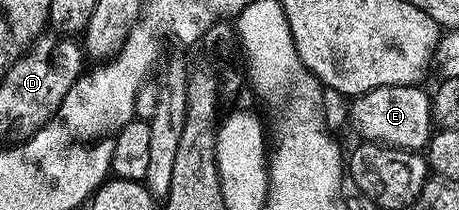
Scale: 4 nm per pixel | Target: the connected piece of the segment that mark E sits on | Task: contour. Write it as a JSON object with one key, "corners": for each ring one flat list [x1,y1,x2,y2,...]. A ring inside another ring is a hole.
{"corners":[[419,85,383,86,355,95,351,99,352,126,361,134,359,137,385,146,397,146,400,150,423,151,434,133,434,123,429,95,420,89]]}

